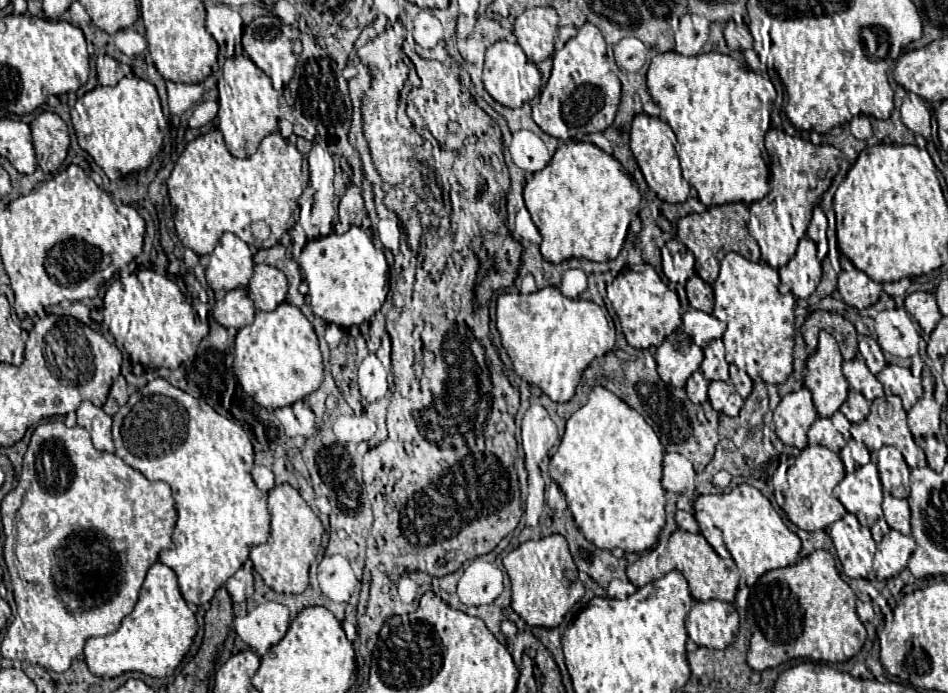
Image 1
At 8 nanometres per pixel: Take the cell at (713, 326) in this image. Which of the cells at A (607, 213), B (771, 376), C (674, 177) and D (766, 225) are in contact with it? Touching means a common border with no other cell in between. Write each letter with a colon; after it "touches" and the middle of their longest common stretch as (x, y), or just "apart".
A: apart
B: touches (721, 320)
C: apart
D: apart

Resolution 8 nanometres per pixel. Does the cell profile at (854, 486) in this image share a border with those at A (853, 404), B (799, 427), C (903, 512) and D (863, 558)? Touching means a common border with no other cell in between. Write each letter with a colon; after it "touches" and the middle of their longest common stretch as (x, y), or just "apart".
A: apart
B: apart
C: touches (881, 504)
D: touches (857, 519)

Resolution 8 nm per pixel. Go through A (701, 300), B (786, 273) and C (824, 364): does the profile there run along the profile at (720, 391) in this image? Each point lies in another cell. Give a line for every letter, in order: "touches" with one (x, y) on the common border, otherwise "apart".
A: apart
B: apart
C: apart

